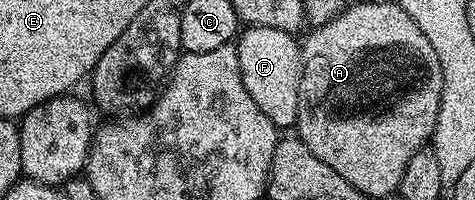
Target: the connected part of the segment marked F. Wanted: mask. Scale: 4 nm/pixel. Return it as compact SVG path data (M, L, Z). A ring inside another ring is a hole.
M248 26L235 43L238 52L242 82L250 100L270 116L277 128L295 127L300 117L300 81L304 79L302 46L293 35L278 28Z

